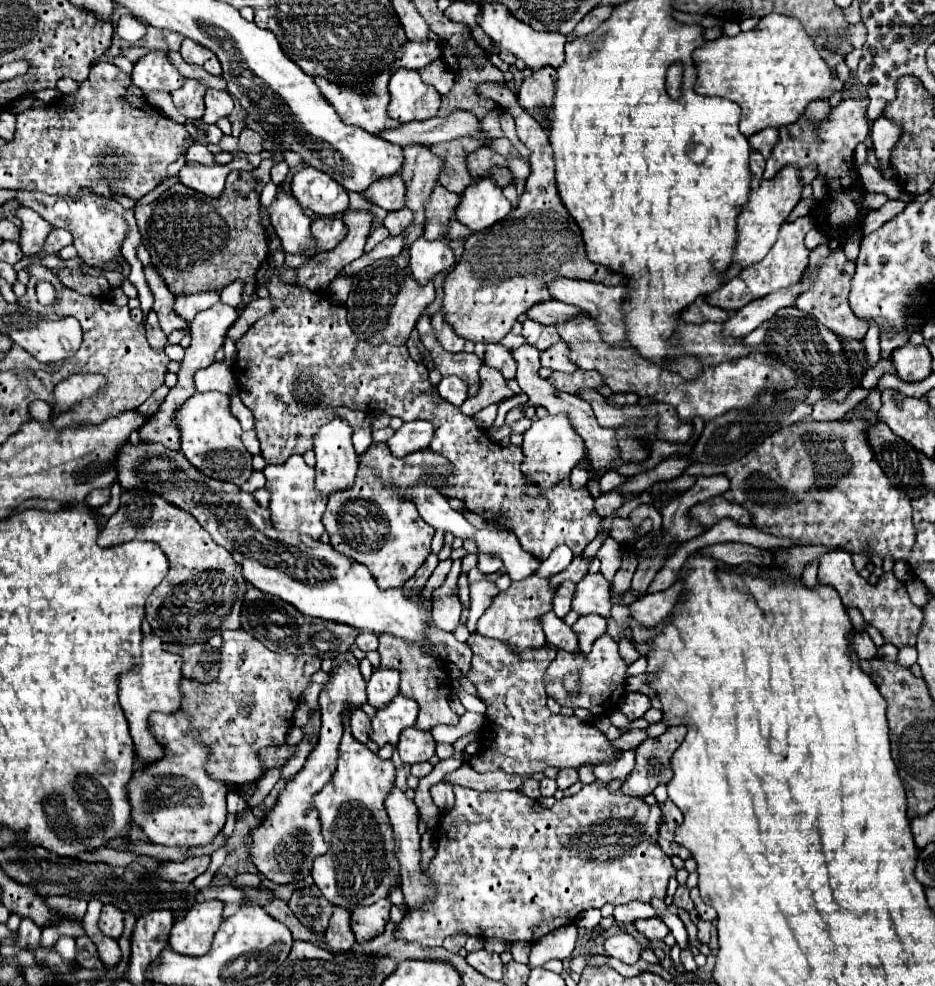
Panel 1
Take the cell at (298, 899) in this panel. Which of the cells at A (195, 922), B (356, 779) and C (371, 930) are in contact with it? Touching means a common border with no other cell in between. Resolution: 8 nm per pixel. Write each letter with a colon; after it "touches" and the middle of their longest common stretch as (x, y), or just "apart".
A: apart
B: touches (323, 895)
C: apart

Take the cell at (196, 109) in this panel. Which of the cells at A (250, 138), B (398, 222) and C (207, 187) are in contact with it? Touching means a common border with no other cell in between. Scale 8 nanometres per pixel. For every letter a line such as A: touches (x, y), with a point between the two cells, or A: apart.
A: apart
B: apart
C: apart

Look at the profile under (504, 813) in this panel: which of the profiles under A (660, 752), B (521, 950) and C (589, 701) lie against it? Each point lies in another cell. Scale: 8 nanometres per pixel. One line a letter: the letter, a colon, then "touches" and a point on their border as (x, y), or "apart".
A: touches (637, 797)
B: touches (522, 940)
C: apart

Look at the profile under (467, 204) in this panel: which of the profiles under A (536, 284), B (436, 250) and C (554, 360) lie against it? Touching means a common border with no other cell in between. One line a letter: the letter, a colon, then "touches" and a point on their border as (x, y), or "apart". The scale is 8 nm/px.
A: touches (496, 223)
B: apart
C: apart

